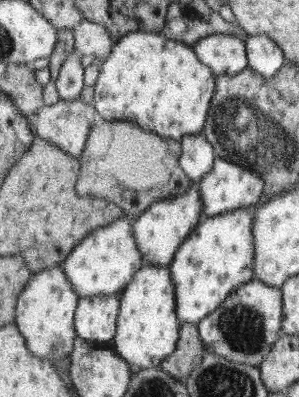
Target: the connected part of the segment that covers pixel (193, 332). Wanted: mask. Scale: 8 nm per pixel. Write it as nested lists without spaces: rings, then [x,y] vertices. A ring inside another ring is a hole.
[[[183,323],[176,351],[161,365],[161,369],[177,380],[186,381],[202,362],[203,355],[210,353],[200,339],[197,324]]]

